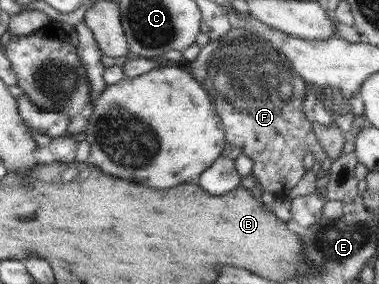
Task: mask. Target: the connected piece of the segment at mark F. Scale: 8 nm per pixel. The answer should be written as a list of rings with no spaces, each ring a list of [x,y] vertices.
[[[241,27],[231,28],[223,37],[201,46],[197,58],[192,62],[182,62],[182,67],[207,91],[220,118],[226,143],[238,146],[241,153],[252,160],[250,174],[259,182],[262,192],[273,193],[277,197],[287,195],[289,189],[305,174],[301,160],[307,152],[313,154],[314,160],[322,161],[326,157],[310,130],[309,115],[301,110],[305,81],[269,42]]]

